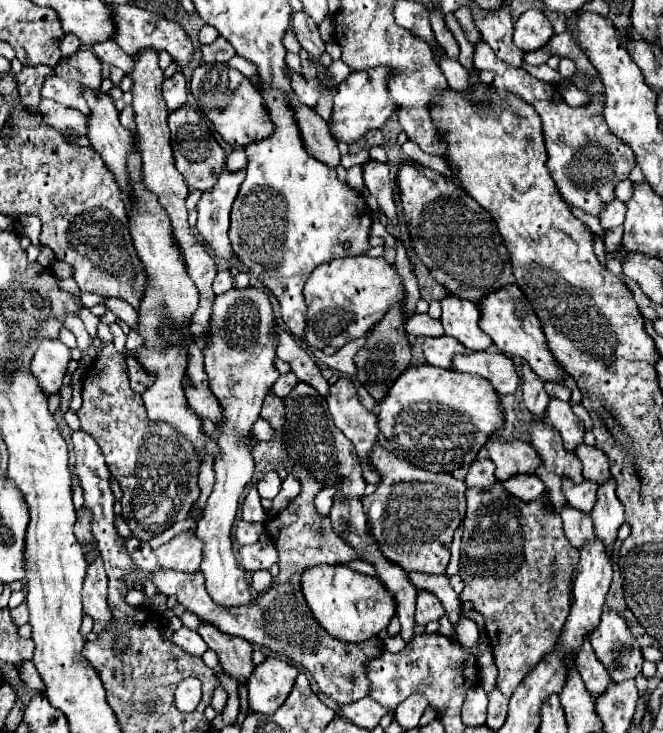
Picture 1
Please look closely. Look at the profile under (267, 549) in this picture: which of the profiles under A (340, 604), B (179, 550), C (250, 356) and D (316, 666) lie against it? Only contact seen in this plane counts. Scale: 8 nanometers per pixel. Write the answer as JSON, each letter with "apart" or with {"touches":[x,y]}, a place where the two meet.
{"A":"apart","B":"apart","C":{"touches":[240,564]},"D":{"touches":[275,550]}}

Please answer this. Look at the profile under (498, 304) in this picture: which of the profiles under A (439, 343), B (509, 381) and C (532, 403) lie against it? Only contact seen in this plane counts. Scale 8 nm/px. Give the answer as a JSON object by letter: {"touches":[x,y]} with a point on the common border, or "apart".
{"A":"apart","B":{"touches":[502,352]},"C":{"touches":[533,370]}}

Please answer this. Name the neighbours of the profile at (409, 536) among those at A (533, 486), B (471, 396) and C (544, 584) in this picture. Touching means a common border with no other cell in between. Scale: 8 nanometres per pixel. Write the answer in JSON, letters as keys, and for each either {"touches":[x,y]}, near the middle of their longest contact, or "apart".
{"A":"apart","B":{"touches":[408,462]},"C":{"touches":[466,506]}}

